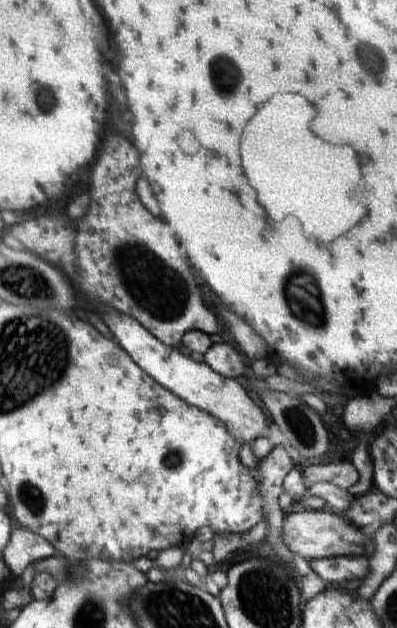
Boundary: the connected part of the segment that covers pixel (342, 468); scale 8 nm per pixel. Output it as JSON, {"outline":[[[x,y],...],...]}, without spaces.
{"outline":[[[351,461],[308,466],[304,469],[303,474],[311,484],[330,482],[341,490],[348,490],[359,481],[359,473]]]}

